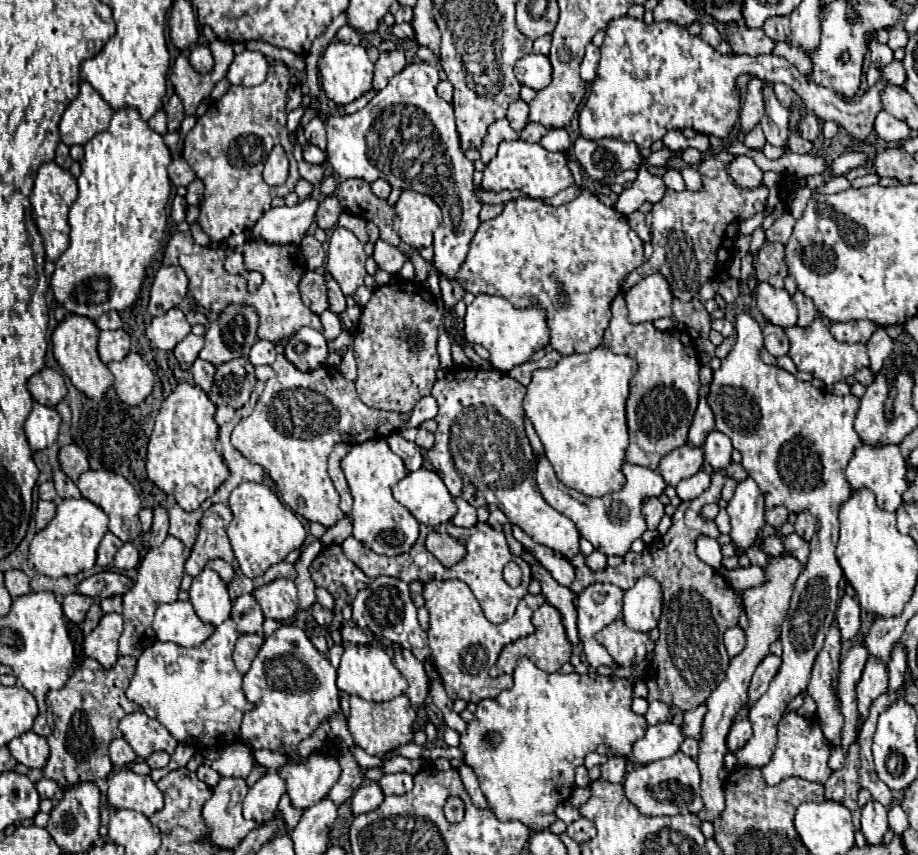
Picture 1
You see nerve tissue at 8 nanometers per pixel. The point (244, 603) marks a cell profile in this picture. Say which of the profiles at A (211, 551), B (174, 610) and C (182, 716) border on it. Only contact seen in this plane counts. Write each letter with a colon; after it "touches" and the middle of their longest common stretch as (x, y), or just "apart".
A: apart
B: apart
C: touches (235, 624)

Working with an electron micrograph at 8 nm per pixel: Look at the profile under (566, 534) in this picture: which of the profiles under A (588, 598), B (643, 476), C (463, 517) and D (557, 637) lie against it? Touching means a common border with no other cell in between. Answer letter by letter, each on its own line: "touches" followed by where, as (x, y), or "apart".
A: apart
B: touches (550, 504)
C: touches (466, 500)
D: apart

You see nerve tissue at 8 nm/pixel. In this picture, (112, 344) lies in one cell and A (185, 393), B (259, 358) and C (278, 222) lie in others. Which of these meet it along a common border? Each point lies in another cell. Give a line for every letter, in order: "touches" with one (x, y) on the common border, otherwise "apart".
A: apart
B: apart
C: apart

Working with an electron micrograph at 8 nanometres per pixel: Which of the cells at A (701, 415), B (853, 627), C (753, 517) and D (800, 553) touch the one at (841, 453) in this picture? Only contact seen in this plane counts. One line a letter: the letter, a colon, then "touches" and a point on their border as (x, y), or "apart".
A: touches (711, 410)
B: touches (836, 608)
C: touches (759, 491)
D: touches (808, 555)

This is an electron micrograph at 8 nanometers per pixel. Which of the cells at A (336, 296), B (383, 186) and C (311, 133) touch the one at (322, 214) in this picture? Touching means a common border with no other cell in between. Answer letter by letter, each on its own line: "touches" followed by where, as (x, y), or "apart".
A: apart
B: apart
C: apart

